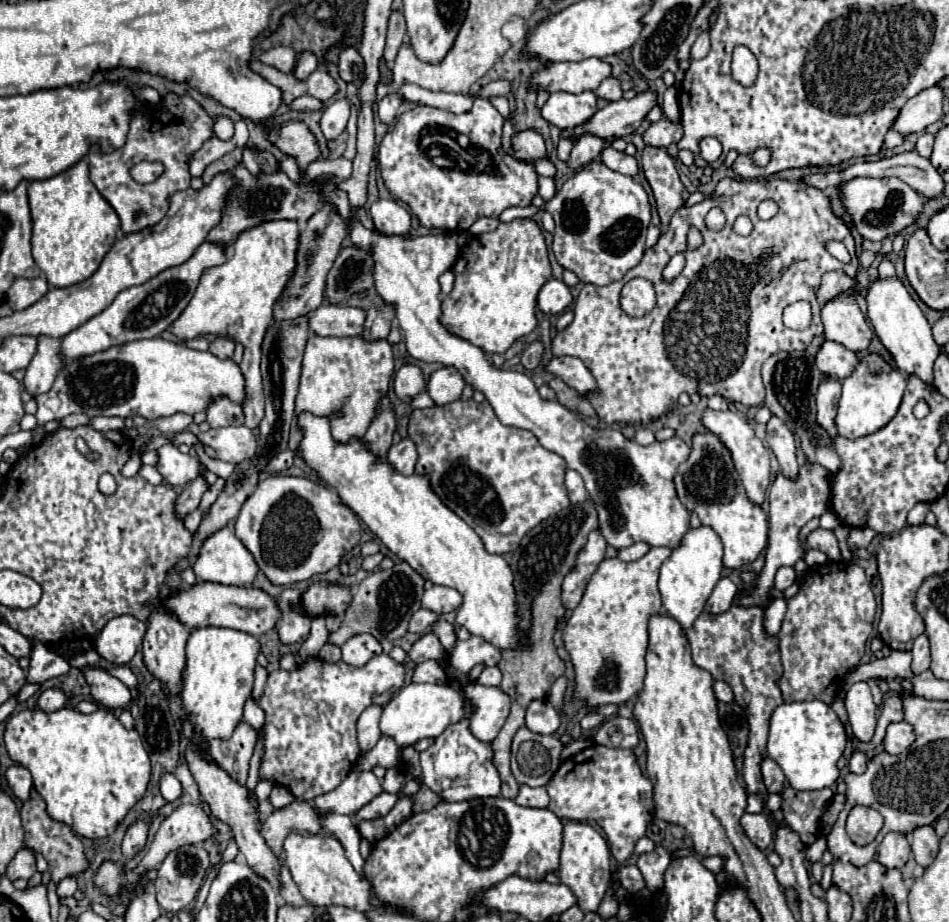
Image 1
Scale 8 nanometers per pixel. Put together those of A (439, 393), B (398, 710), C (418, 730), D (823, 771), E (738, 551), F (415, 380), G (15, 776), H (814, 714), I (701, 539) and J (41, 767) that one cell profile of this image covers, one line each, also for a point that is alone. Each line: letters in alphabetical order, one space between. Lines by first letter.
A
B C
D H
E
F
G
I
J

